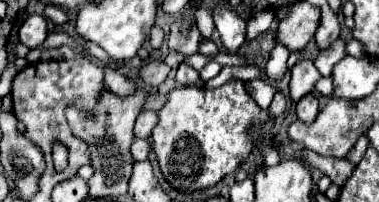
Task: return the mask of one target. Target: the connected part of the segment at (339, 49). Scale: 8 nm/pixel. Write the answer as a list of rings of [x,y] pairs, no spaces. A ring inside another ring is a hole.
[[[337,39],[331,43],[329,49],[321,51],[315,59],[315,67],[319,69],[319,73],[323,77],[331,75],[331,69],[335,63],[339,63],[343,57],[347,57],[347,49],[345,49],[345,39]]]

